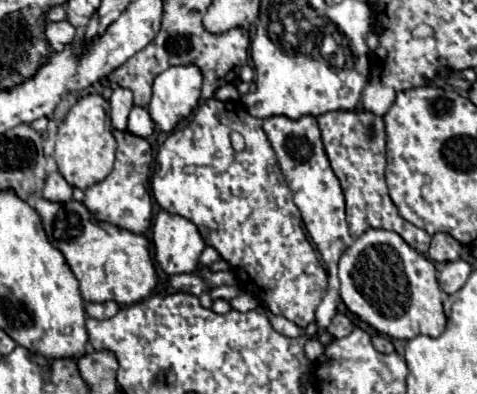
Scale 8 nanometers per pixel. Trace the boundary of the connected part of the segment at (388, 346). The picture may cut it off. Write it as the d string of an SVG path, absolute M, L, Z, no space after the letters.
M374 334L374 336L372 336L372 344L374 344L374 348L376 348L378 352L384 352L384 354L394 352L394 344L392 344L392 340L390 340L388 336Z

